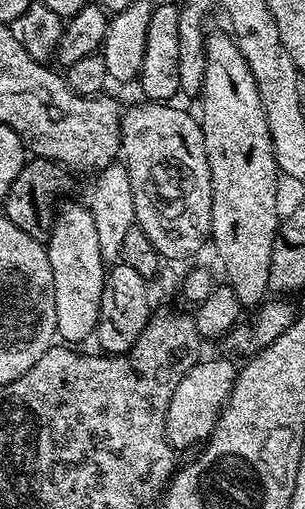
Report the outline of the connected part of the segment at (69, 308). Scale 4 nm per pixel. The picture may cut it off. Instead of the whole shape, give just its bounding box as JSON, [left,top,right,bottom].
[45,205,107,342]

